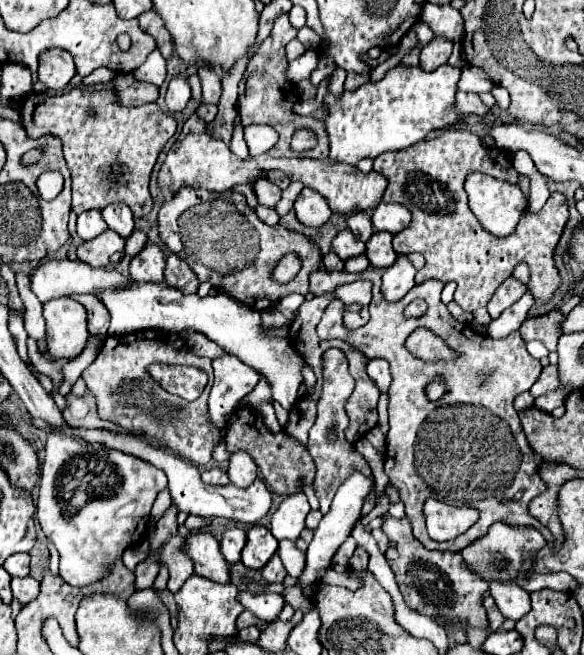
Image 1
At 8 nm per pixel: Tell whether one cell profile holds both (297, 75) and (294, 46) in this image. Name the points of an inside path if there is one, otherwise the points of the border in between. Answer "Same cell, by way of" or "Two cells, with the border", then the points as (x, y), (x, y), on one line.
Two cells, with the border (289, 62), (292, 62), (293, 60), (299, 58), (299, 56), (302, 56), (308, 49)

